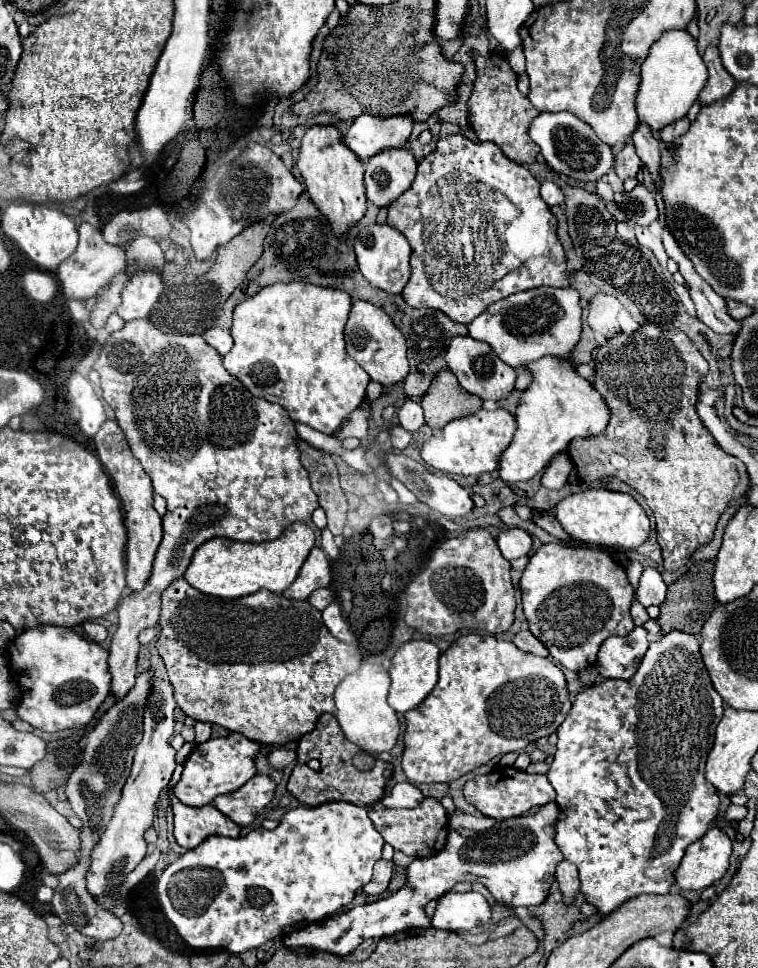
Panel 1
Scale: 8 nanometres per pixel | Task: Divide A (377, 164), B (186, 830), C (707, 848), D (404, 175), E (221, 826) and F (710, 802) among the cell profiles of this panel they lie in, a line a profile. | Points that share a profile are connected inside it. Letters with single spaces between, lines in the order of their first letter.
A D
B E
C
F

